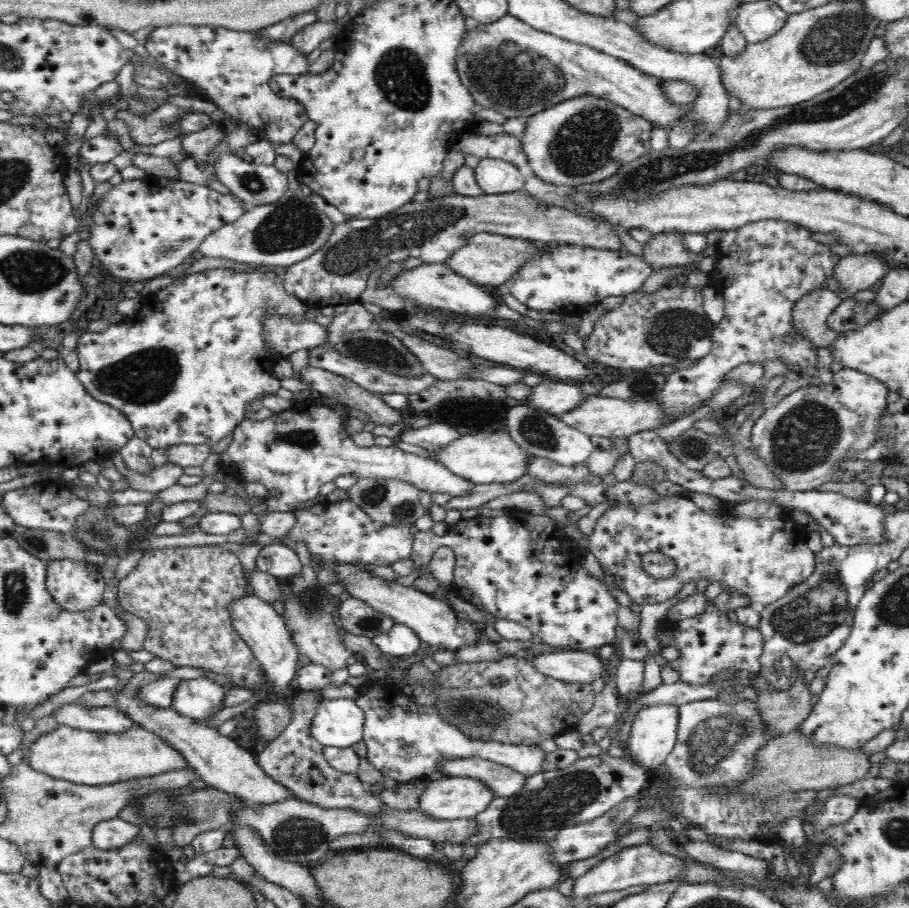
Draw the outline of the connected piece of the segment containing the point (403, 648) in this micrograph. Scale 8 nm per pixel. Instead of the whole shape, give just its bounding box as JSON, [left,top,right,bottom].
[372,623,421,656]

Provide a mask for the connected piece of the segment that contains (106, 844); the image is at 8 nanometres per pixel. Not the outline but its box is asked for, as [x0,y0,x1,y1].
[92,817,141,850]

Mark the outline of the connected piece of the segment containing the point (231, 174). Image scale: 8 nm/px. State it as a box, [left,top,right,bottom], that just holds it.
[214,154,288,206]

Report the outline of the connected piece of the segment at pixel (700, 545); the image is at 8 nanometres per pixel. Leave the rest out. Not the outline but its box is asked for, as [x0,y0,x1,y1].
[587,496,816,611]

